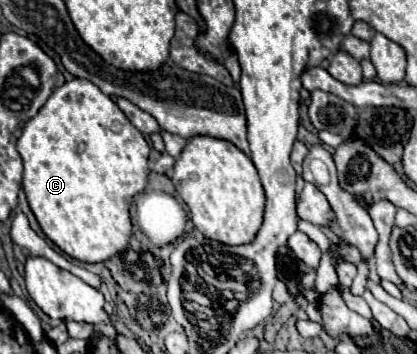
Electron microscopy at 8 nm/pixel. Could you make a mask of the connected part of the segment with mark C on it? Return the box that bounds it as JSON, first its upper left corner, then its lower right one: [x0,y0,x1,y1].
[17,77,151,263]

